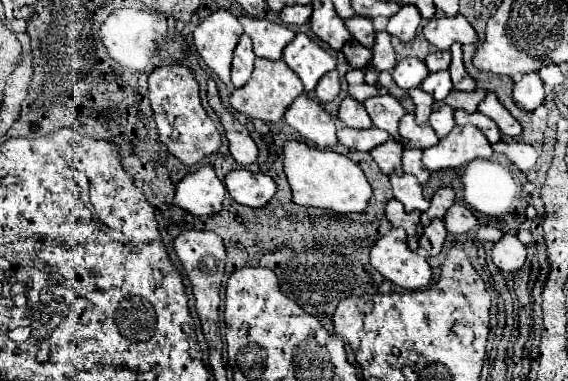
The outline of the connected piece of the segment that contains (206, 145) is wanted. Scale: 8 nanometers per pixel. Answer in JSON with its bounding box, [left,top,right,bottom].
[149,63,221,165]

